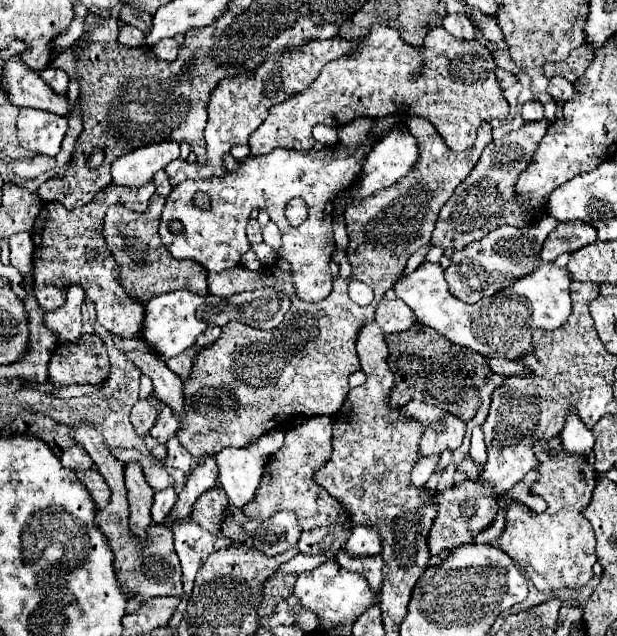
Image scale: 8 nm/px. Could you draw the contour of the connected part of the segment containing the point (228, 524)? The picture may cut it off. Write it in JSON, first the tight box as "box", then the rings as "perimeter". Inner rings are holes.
{"box":[215,428,285,542],"perimeter":[[[275,428],[265,432],[263,436],[259,436],[255,442],[243,446],[243,448],[223,448],[215,458],[219,464],[219,484],[227,494],[227,508],[225,508],[225,518],[219,526],[219,532],[227,538],[231,538],[233,542],[245,542],[251,538],[249,532],[245,532],[243,524],[239,524],[231,514],[233,510],[241,510],[245,504],[249,504],[255,498],[255,492],[259,488],[261,482],[261,474],[263,474],[263,462],[265,458],[269,458],[271,454],[275,454],[281,446],[283,446],[283,438],[285,438],[285,430],[283,428]]]}

